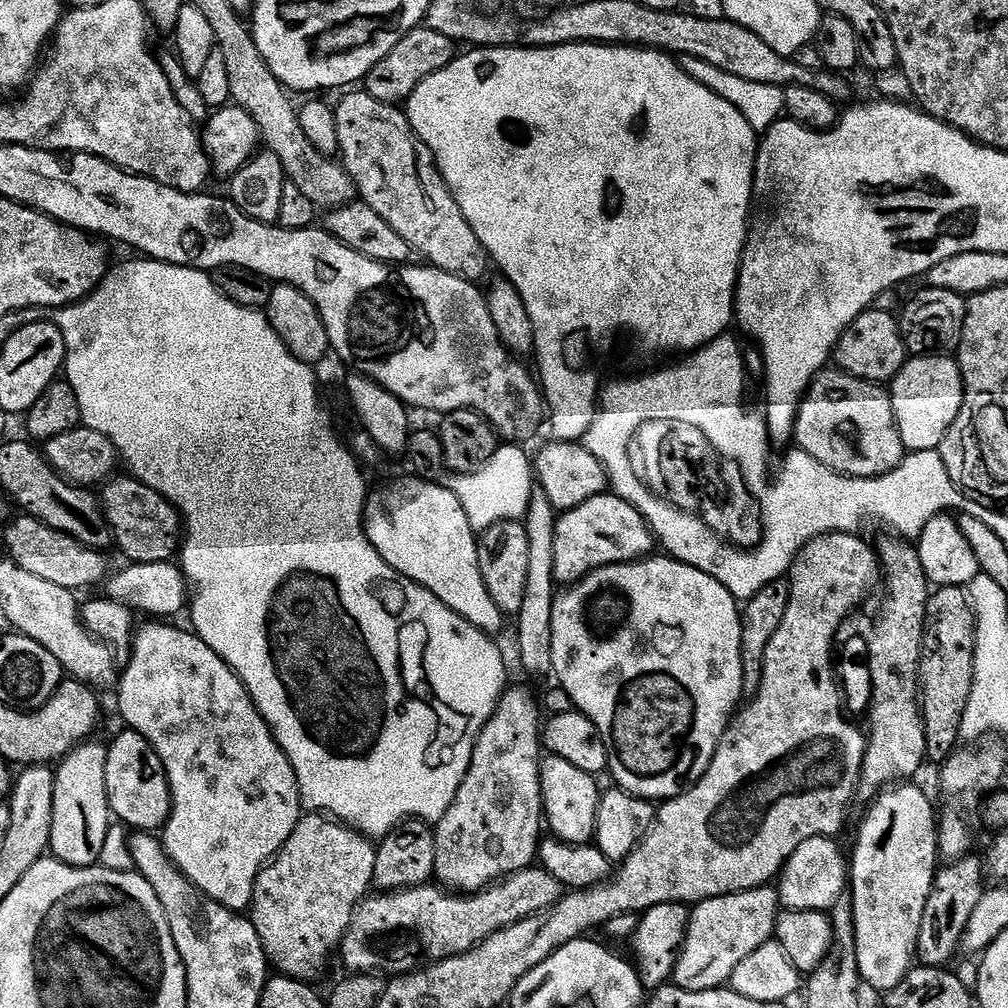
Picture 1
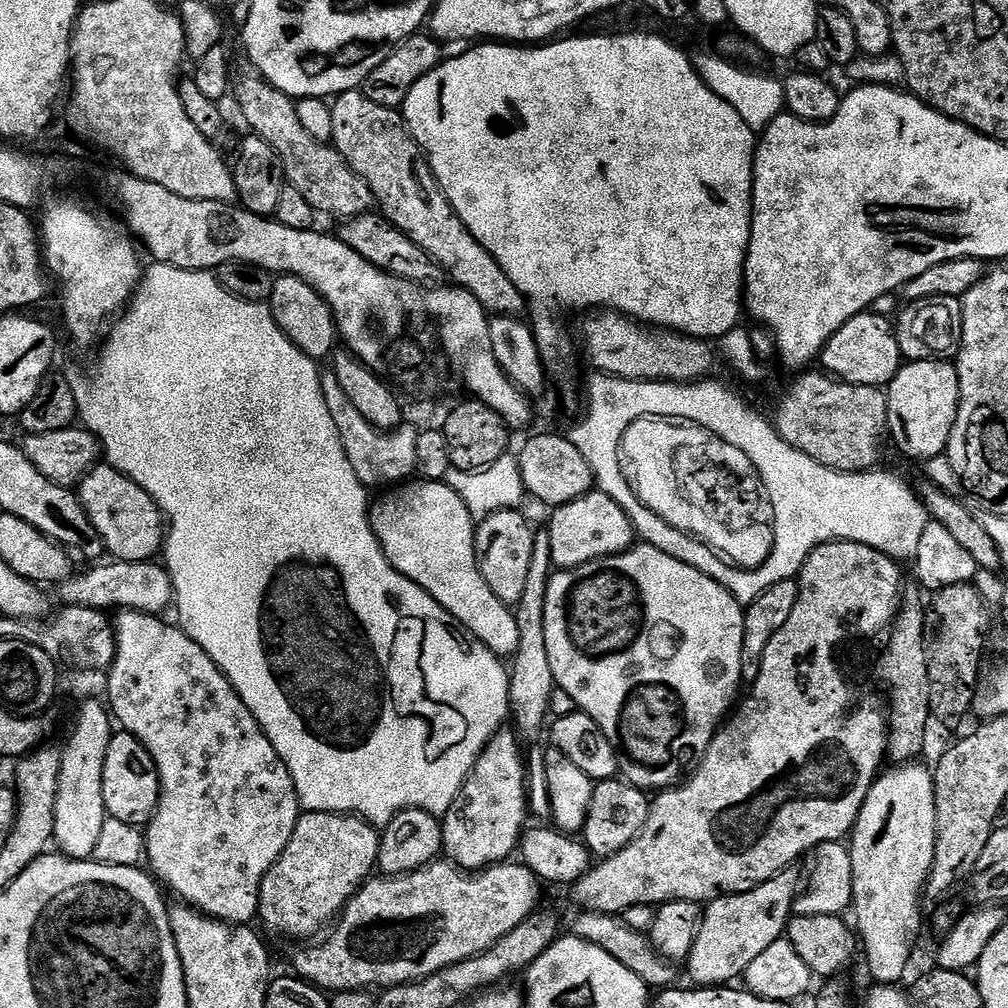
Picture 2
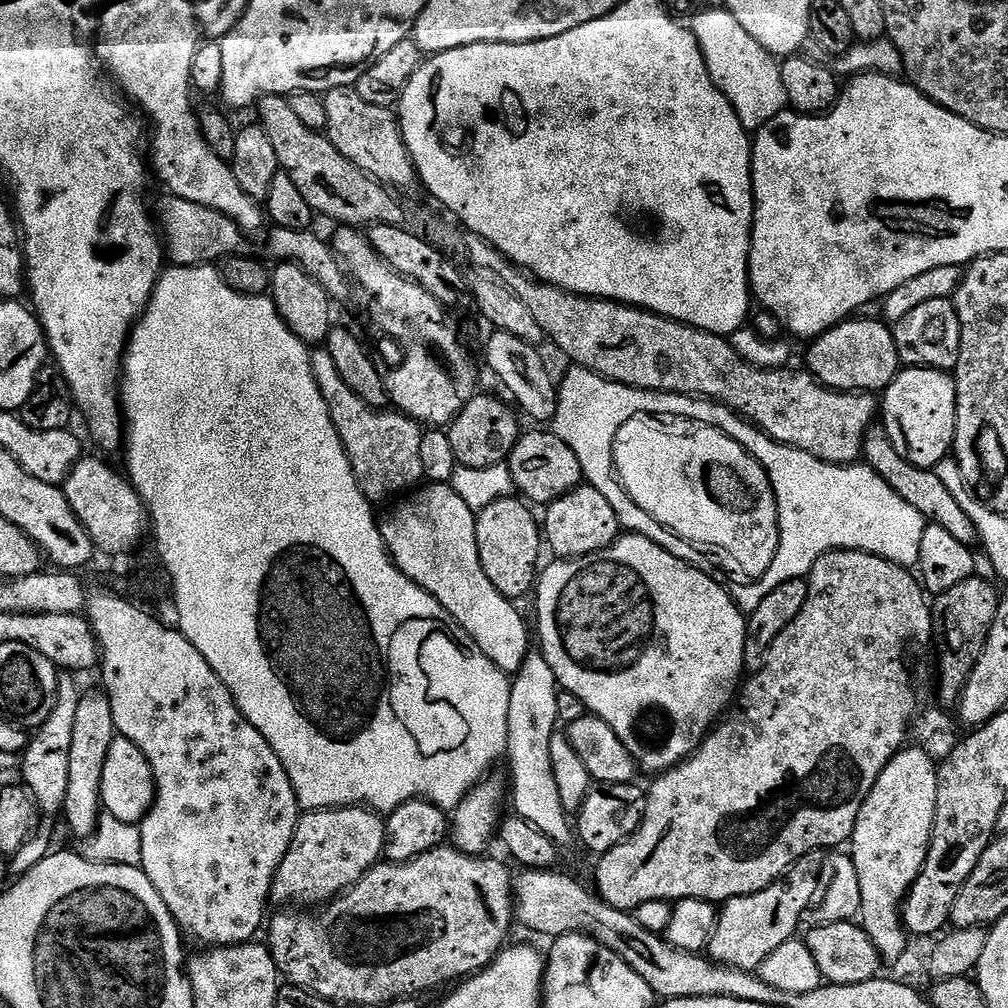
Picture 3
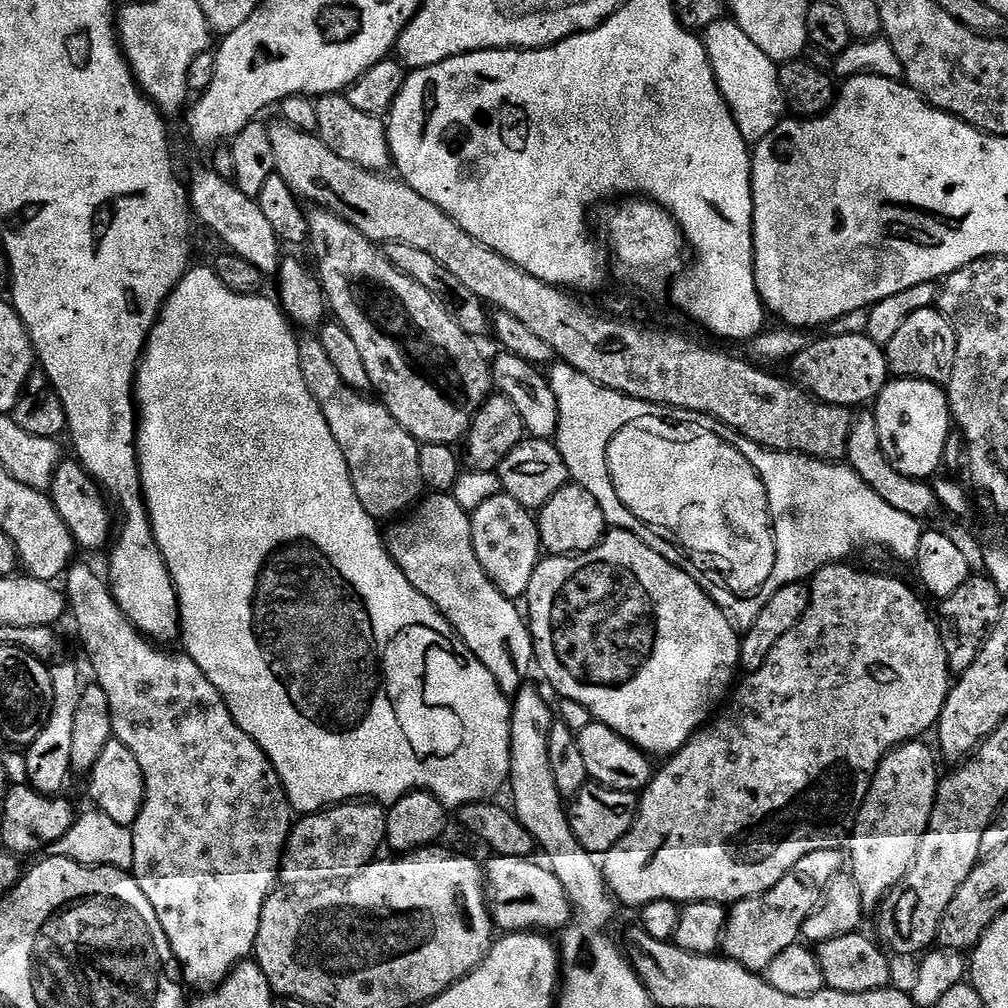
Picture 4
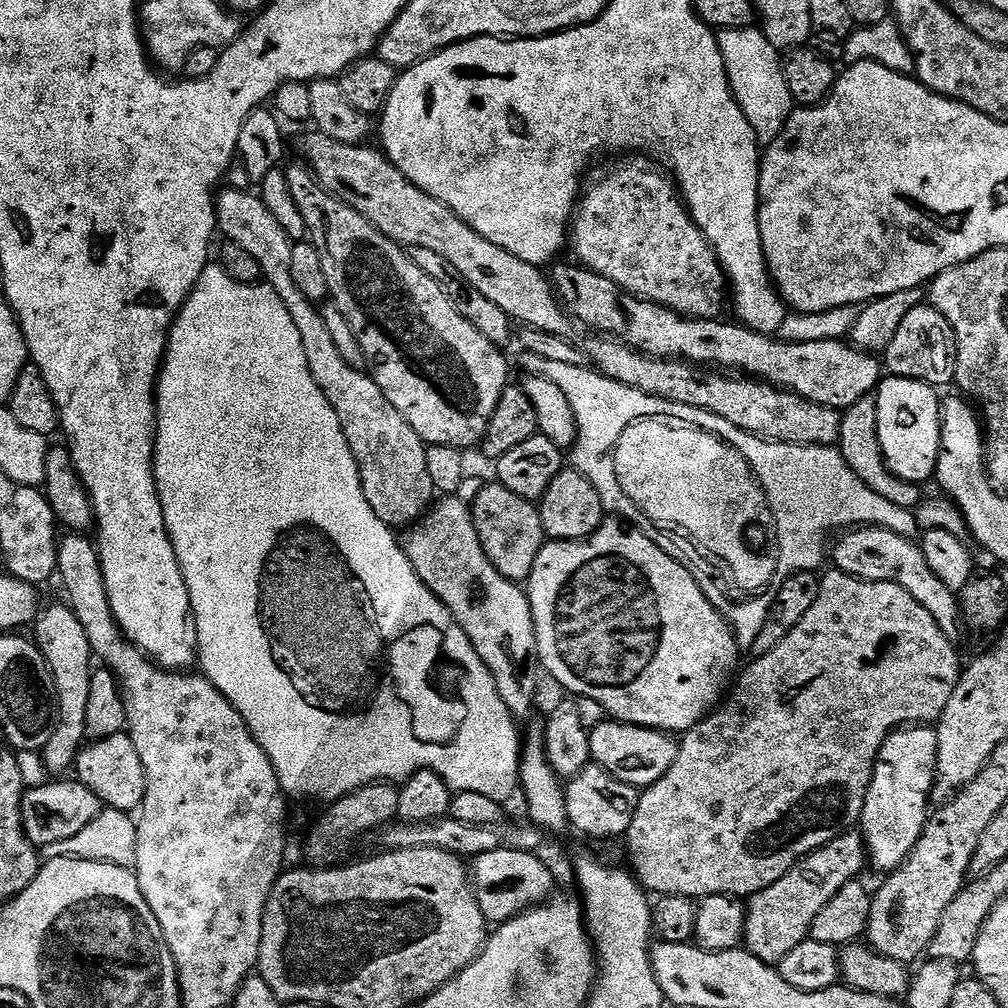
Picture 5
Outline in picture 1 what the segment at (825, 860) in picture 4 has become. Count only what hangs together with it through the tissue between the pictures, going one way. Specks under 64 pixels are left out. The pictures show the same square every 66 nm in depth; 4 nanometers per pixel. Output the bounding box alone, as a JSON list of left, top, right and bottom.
[674,886,782,992]

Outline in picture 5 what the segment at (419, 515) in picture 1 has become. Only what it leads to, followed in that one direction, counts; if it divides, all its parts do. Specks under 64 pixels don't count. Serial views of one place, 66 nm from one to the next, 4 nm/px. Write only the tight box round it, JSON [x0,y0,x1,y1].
[402,494,538,717]

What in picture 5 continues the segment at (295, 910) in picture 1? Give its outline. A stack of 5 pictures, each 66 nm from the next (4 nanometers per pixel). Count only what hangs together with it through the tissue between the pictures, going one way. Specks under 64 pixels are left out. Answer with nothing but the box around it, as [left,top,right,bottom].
[308,782,400,866]

